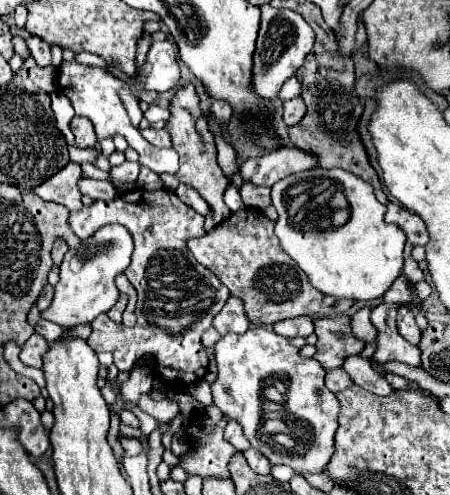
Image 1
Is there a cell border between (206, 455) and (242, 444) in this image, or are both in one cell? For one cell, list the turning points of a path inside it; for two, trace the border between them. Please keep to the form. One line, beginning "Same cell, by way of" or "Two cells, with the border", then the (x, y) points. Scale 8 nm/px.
Two cells, with the border (227, 418), (227, 423), (224, 427), (223, 436), (228, 443), (231, 443), (237, 449), (237, 452)

